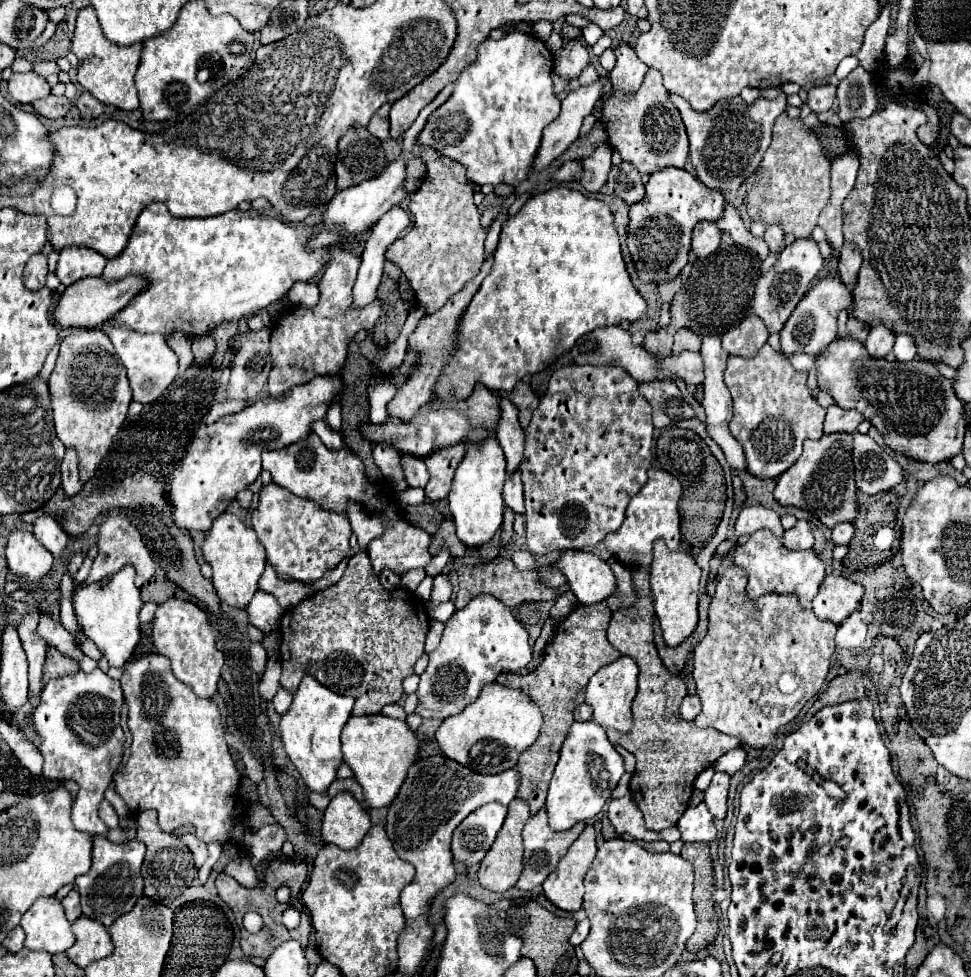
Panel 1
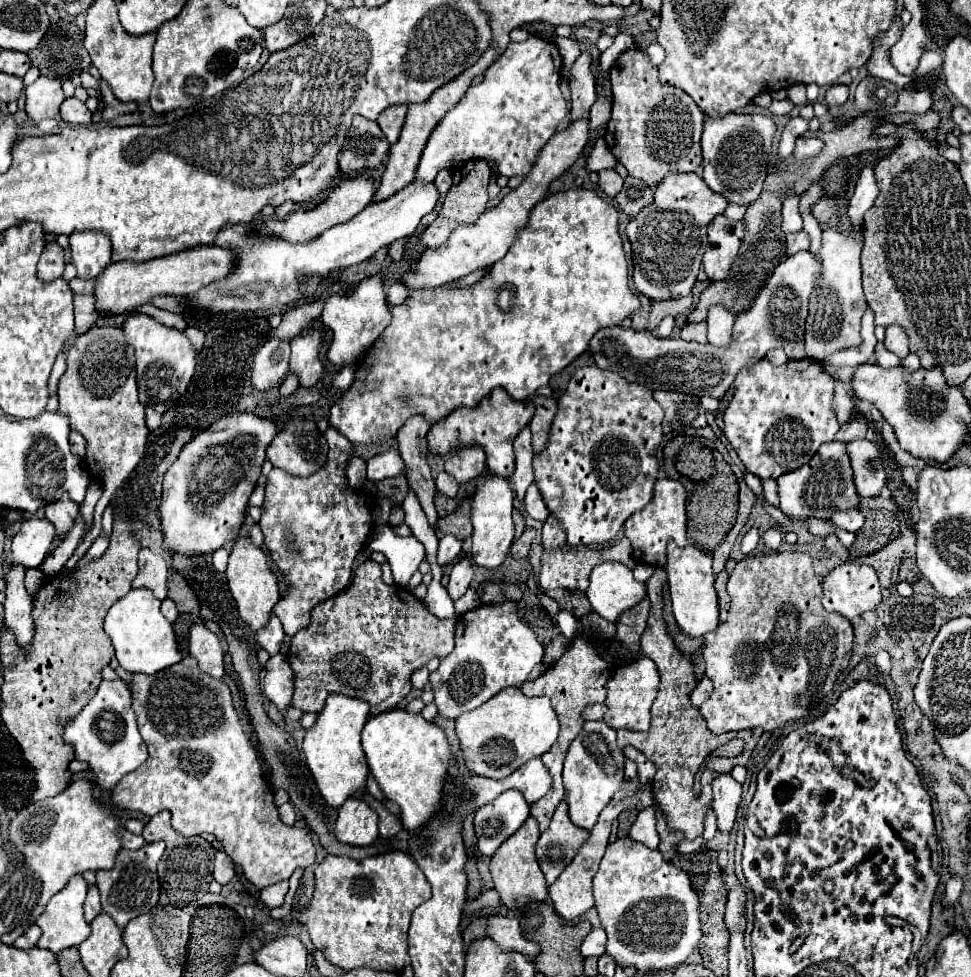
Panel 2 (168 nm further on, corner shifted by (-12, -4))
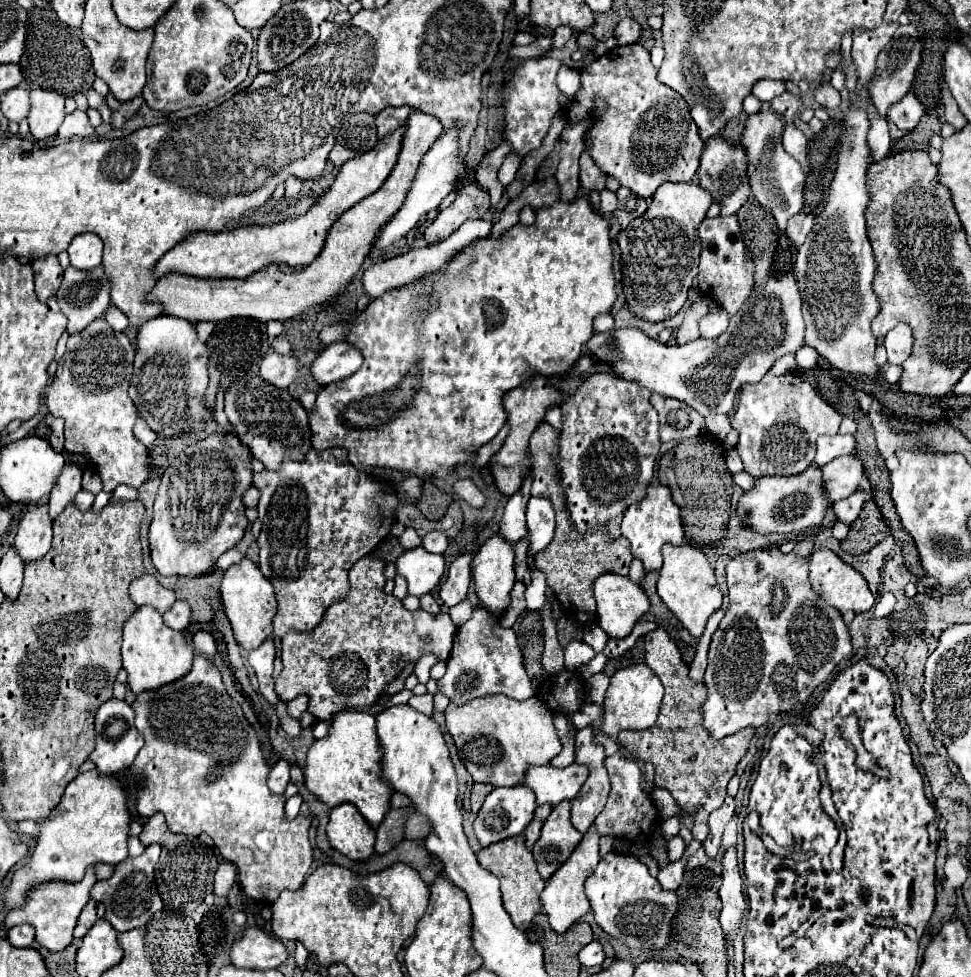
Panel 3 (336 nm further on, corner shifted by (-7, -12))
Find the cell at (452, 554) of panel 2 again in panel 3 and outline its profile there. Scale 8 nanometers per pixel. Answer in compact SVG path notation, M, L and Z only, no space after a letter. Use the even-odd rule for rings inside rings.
M433 530L433 532L427 532L423 536L423 548L427 552L433 552L433 554L443 554L447 550L447 544L449 544L449 538L439 532L439 530Z

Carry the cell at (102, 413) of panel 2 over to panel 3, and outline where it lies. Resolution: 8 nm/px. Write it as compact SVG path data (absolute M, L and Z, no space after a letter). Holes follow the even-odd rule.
M99 318L83 332L69 336L67 352L59 360L57 372L43 394L47 410L65 420L65 450L93 460L105 490L115 490L119 484L139 488L149 478L149 452L133 436L137 408L127 396L133 356L135 350L127 336Z

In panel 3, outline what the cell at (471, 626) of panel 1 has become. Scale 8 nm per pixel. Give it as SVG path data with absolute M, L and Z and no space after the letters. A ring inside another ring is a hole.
M475 608L473 616L457 630L451 656L447 658L447 672L439 680L439 690L455 704L465 704L487 694L505 694L515 700L527 700L533 694L533 688L513 630L499 624L491 624L489 628L489 624L483 624L483 618L487 618L487 610ZM491 638L495 638L495 642L491 642Z

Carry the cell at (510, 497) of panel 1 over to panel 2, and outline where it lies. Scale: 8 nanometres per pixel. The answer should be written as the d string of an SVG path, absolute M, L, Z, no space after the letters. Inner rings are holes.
M532 484L528 490L526 490L526 498L524 498L524 510L530 518L534 520L546 520L548 518L548 510L544 508L544 500L538 492L538 488Z

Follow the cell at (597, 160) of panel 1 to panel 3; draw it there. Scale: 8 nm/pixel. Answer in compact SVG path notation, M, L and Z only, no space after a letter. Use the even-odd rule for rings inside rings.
M611 190L601 192L601 212L613 212L617 208L617 196Z

